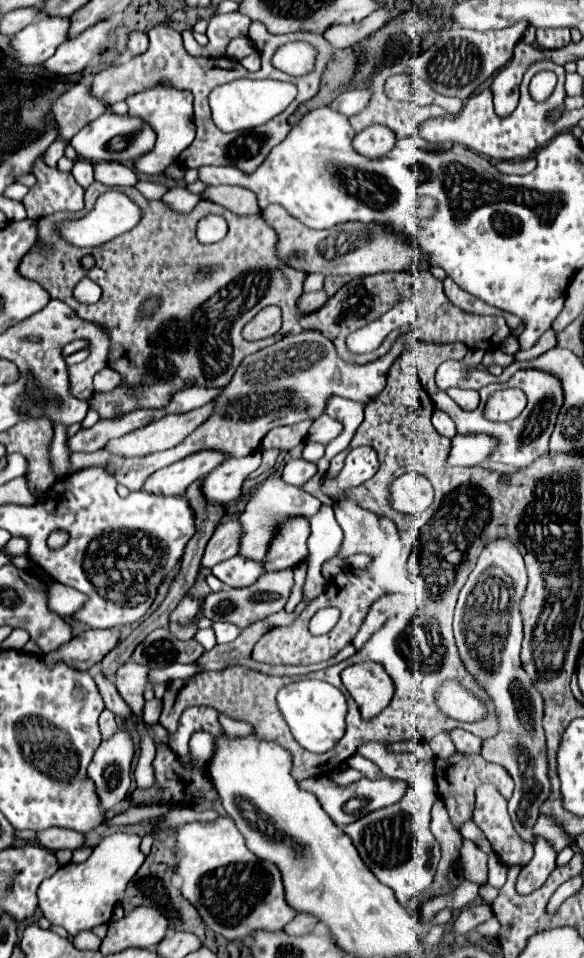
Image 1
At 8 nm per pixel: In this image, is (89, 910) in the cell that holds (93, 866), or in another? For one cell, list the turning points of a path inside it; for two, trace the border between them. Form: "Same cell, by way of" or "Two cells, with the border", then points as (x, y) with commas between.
Same cell, by way of (94, 888)

